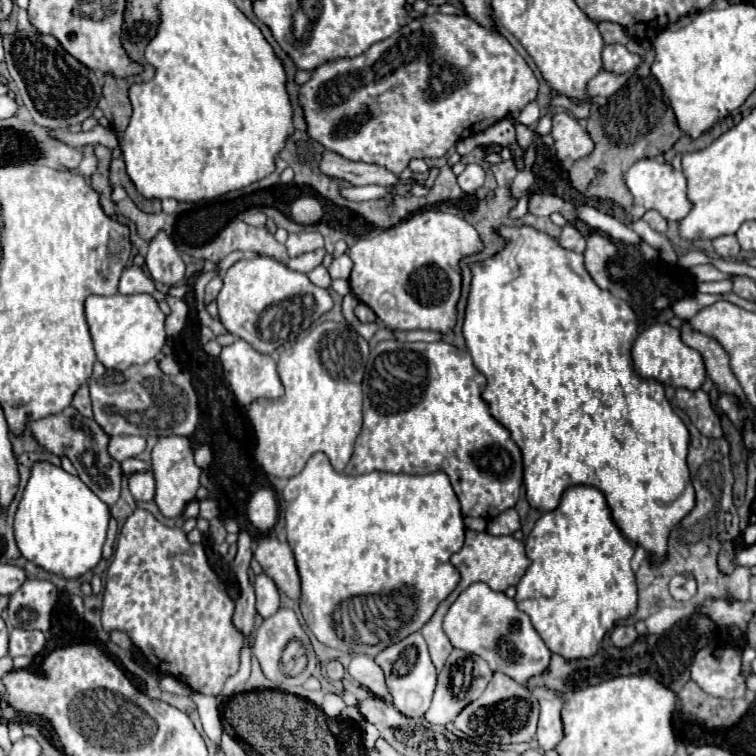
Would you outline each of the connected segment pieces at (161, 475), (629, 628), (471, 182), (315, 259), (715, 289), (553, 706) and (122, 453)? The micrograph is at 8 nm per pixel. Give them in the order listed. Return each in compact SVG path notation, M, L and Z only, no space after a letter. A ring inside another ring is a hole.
M160 437L152 449L152 471L156 479L154 503L158 505L160 513L164 517L180 517L184 513L184 507L194 501L200 487L200 469L194 463L194 453L190 449L188 437Z
M618 625L618 627L610 633L610 639L612 639L612 643L614 643L618 649L624 649L624 647L630 647L630 645L638 639L638 633L636 633L634 625Z
M466 165L464 173L458 175L458 185L466 195L474 195L484 183L484 169L480 165Z
M316 249L316 251L310 251L310 253L304 253L304 255L298 255L298 257L290 259L288 267L294 269L294 271L300 271L300 273L308 273L314 267L322 265L324 255L326 255L326 249Z
M724 279L717 282L701 282L697 285L697 291L708 294L725 294L732 290L732 281Z
M558 697L540 699L540 719L538 719L536 739L542 749L554 749L556 743L560 741L562 735L560 709L562 709L562 701Z
M124 435L120 439L110 439L110 443L108 443L108 455L114 461L124 461L128 457L136 457L138 453L142 453L144 447L146 447L146 439L144 437Z

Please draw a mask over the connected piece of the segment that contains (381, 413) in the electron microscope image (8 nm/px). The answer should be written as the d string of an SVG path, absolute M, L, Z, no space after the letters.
M382 341L368 357L364 373L364 425L354 445L354 461L344 469L346 475L364 475L372 471L428 475L444 471L460 501L464 517L494 519L514 507L522 485L522 455L502 427L488 411L482 399L486 377L474 367L472 357L444 341L434 343L400 343Z

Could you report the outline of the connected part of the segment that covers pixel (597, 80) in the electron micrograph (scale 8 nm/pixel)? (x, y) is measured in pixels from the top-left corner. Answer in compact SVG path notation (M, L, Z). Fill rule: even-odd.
M600 71L600 75L596 75L592 79L592 83L588 83L588 95L590 97L610 97L614 95L632 75L630 73L612 73L612 71Z

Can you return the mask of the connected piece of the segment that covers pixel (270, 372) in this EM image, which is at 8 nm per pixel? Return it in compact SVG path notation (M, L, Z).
M236 339L232 345L222 347L220 361L224 367L224 381L228 383L228 387L232 389L232 393L240 405L250 405L254 399L260 399L260 397L280 399L284 395L284 387L280 383L274 359L270 355L262 355L262 353L254 351L246 341Z

